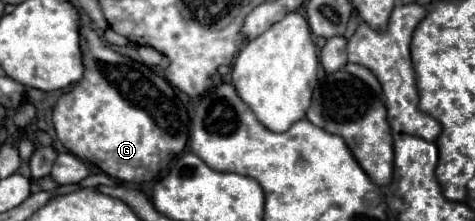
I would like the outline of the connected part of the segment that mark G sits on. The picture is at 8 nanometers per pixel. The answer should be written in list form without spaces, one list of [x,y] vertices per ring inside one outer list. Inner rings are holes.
[[[89,25],[81,27],[81,51],[85,75],[73,89],[59,97],[53,109],[53,125],[59,141],[79,159],[97,165],[107,175],[127,183],[147,183],[159,177],[167,169],[169,161],[183,153],[189,141],[189,117],[183,105],[179,105],[173,87],[153,73],[147,65],[137,63],[125,55],[109,49]]]

